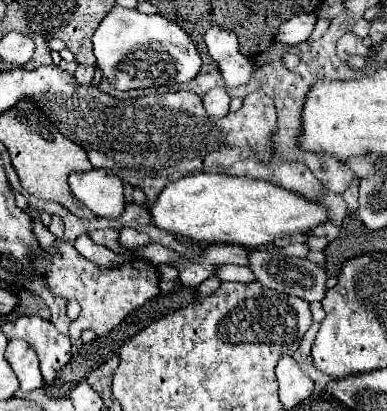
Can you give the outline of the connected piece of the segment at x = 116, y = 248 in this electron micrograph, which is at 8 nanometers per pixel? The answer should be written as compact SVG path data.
M96 229L96 231L90 231L88 237L96 243L96 245L104 245L106 249L114 251L114 253L124 253L128 251L126 247L120 245L118 241L118 231L116 229Z

